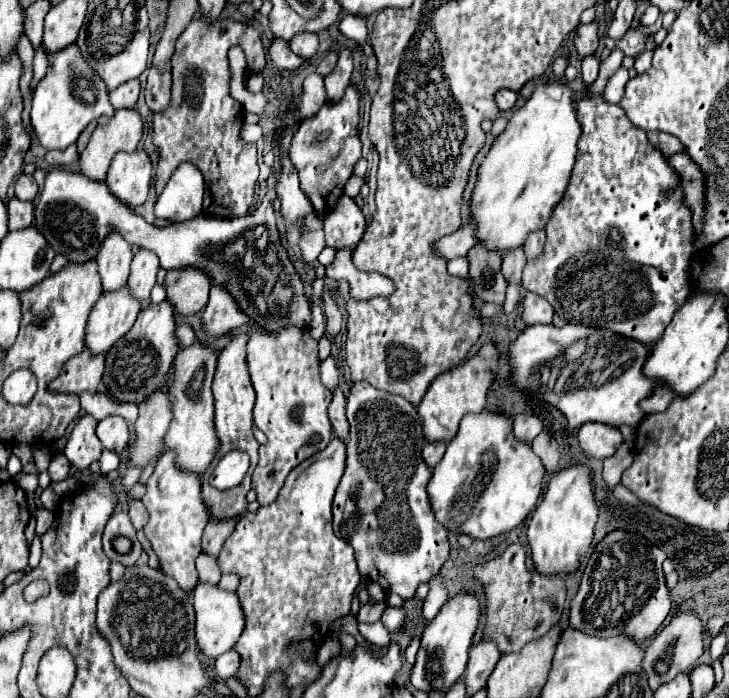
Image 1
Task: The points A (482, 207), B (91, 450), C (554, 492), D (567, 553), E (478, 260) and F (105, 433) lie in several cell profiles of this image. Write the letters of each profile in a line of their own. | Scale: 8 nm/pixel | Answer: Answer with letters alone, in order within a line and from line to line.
A
B
C D
E
F

